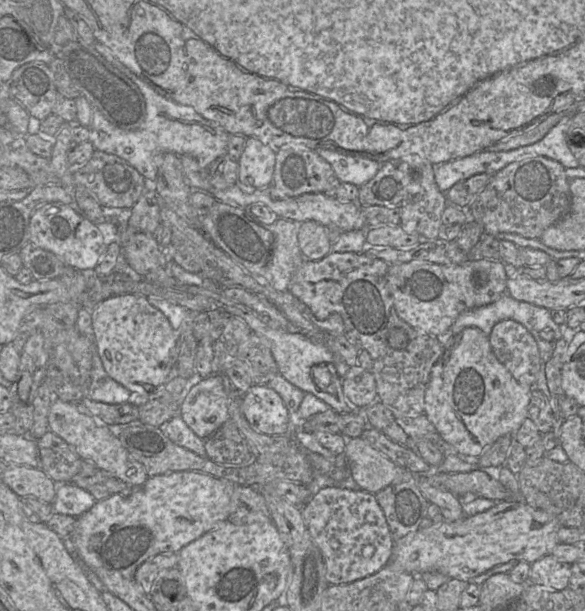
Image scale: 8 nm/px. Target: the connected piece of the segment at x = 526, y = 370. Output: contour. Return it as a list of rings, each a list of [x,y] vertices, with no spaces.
[[[514,320],[497,322],[488,335],[496,358],[522,385],[535,387],[541,357],[533,335]]]

